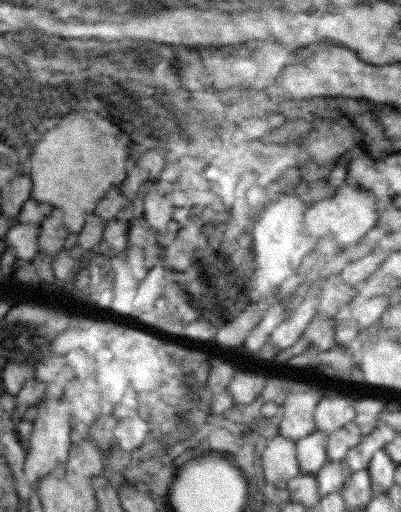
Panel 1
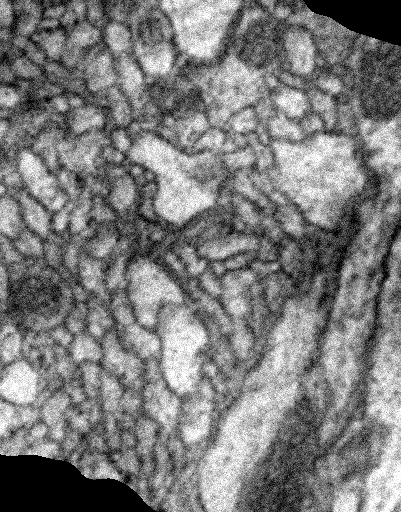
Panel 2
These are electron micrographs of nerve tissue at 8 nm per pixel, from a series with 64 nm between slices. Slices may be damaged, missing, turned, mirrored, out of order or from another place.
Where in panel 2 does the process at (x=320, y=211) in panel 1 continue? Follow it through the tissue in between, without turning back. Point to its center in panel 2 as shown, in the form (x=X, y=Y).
(x=182, y=334)

